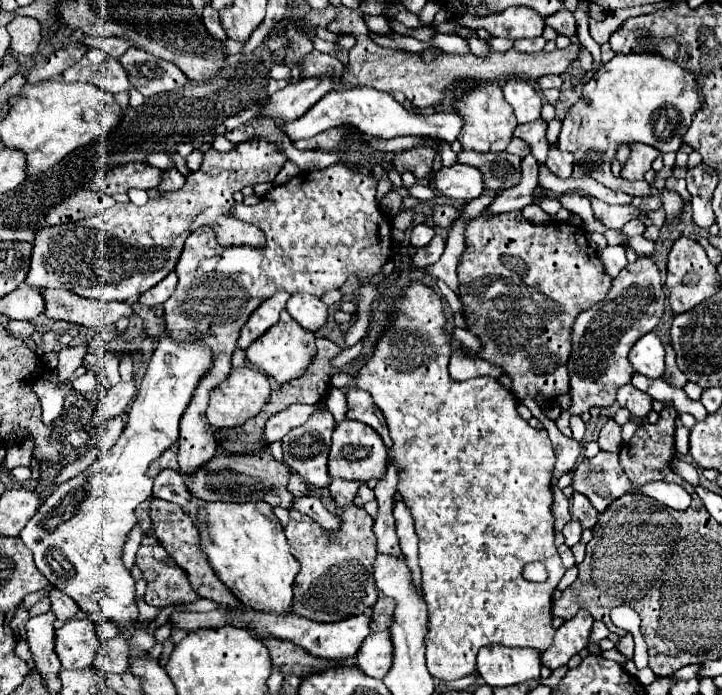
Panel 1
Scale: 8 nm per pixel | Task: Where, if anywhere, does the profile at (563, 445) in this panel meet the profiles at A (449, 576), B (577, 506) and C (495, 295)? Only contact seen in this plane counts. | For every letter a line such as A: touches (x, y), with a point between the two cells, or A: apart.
A: touches (553, 451)
B: apart
C: touches (529, 396)

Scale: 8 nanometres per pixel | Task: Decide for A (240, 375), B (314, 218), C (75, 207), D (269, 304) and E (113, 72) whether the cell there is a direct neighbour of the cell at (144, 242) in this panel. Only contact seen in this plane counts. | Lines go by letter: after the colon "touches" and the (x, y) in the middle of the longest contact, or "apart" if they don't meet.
A: apart
B: touches (182, 248)
C: touches (80, 220)
D: apart
E: apart

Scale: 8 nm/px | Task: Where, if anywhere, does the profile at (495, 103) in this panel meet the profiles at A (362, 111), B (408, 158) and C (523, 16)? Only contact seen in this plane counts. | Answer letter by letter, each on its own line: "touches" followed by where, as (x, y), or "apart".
A: touches (464, 123)
B: apart
C: apart

